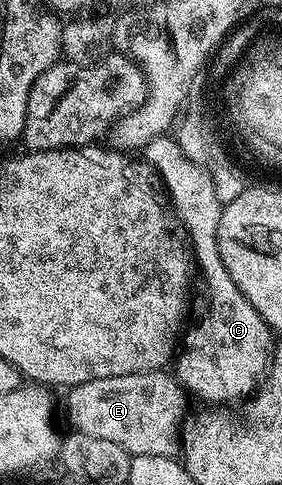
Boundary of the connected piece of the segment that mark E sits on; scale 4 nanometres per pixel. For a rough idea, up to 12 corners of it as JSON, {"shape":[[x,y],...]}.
{"shape":[[164,369],[68,391],[73,430],[181,454],[187,391]]}

